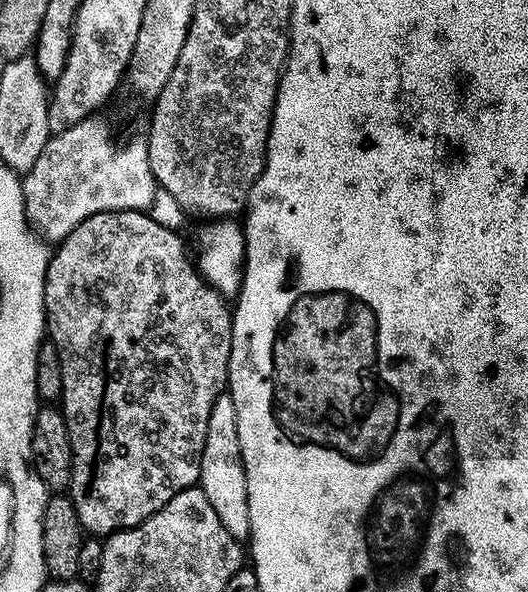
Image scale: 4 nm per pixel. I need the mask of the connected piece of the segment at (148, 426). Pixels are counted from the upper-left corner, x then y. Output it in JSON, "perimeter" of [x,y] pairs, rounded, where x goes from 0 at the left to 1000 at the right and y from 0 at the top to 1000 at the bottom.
{"perimeter":[[[277,356],[182,360],[152,373],[152,380],[144,380],[144,387],[136,387],[136,394],[129,394],[129,400],[100,419],[95,446],[87,456],[83,481],[87,559],[93,578],[100,579],[110,593],[110,615],[117,625],[114,693],[125,706],[140,767],[129,836],[140,846],[140,858],[157,899],[178,907],[206,907],[220,897],[265,887],[280,873],[288,873],[288,867],[295,867],[311,851],[326,846],[333,833],[341,833],[350,823],[366,823],[377,814],[398,693],[415,667],[422,666],[432,654],[436,591],[439,590],[439,525],[430,507],[383,470],[362,432],[360,438],[352,432],[352,417],[337,395],[331,385],[303,380]]]}

